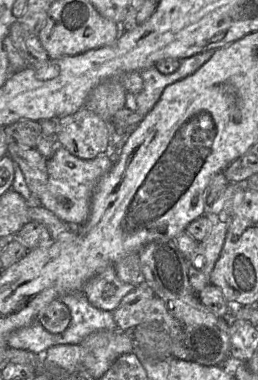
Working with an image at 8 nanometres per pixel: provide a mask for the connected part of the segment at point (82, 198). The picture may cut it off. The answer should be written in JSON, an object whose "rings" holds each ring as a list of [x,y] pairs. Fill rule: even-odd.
{"rings":[[[58,145],[53,155],[47,159],[48,181],[45,190],[39,196],[39,204],[71,226],[84,224],[89,217],[97,184],[112,166],[110,151],[86,160]]]}

